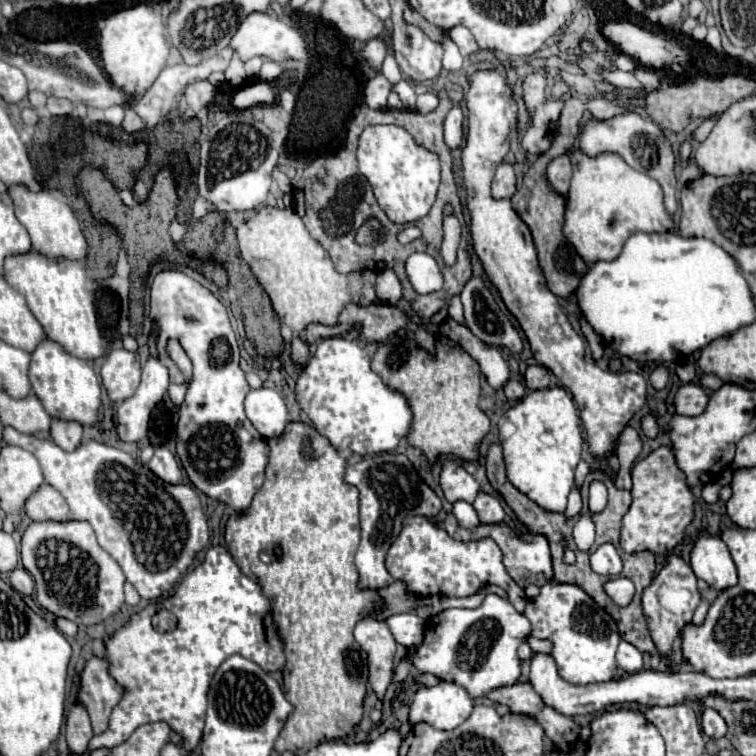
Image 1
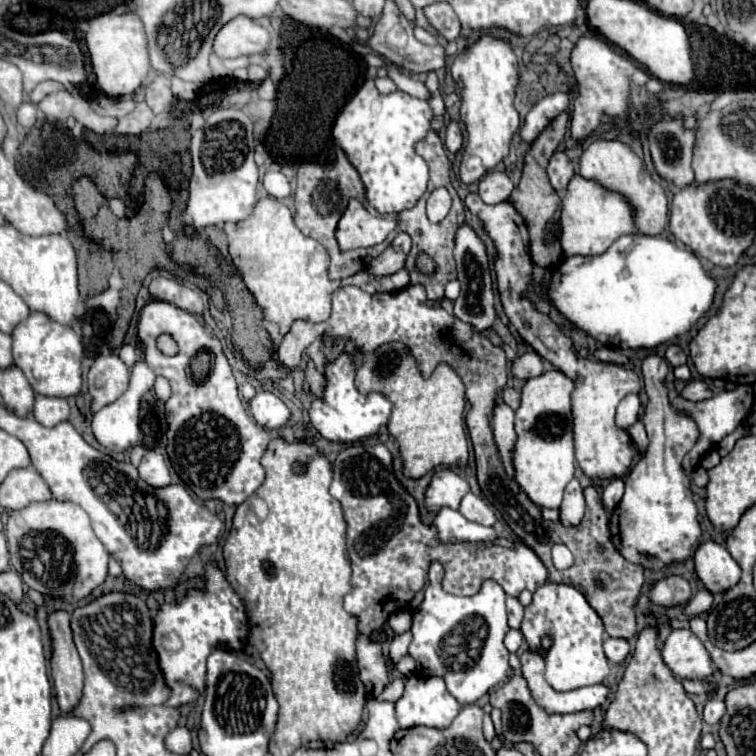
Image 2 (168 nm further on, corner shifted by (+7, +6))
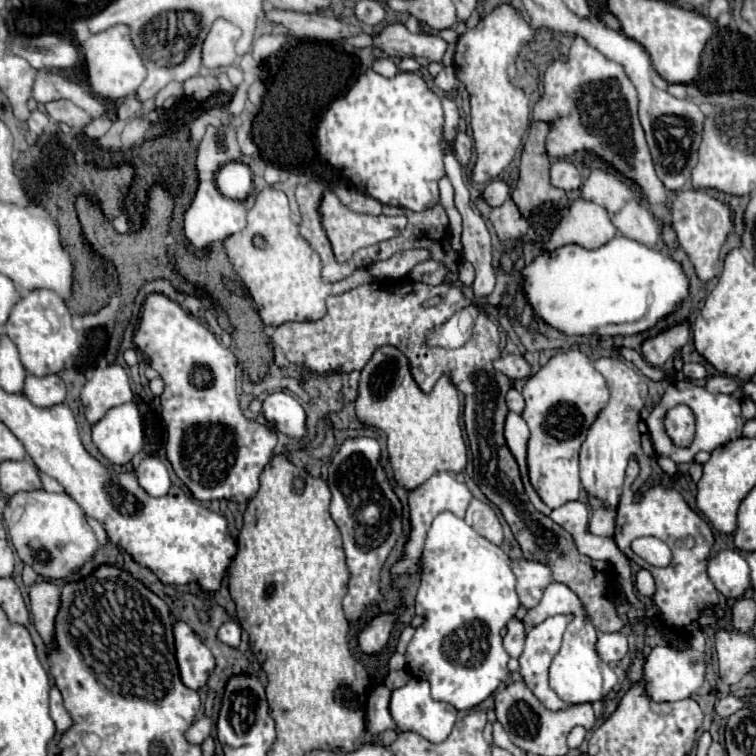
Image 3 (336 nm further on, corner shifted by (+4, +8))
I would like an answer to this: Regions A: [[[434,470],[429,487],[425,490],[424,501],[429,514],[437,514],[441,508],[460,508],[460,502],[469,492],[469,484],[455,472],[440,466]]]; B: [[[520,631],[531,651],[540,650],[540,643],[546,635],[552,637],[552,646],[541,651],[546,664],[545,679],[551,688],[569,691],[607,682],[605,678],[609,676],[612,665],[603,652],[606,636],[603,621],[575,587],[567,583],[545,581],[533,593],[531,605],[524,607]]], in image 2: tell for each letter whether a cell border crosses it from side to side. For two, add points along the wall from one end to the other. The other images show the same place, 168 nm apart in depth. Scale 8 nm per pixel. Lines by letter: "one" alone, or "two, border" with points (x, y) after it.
A: one
B: one

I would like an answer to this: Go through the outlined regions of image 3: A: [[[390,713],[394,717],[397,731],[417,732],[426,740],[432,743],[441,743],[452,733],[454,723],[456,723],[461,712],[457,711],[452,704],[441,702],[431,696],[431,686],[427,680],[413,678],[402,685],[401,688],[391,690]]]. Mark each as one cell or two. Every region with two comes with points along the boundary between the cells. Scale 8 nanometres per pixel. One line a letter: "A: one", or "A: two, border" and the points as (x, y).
A: one

